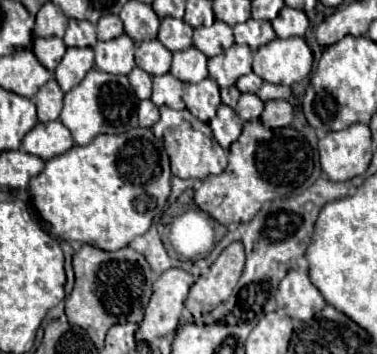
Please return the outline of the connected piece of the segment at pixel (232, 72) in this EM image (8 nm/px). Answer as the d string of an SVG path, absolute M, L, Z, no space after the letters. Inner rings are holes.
M231 45L217 57L209 59L209 77L219 87L231 87L241 75L251 73L253 51L243 45Z

